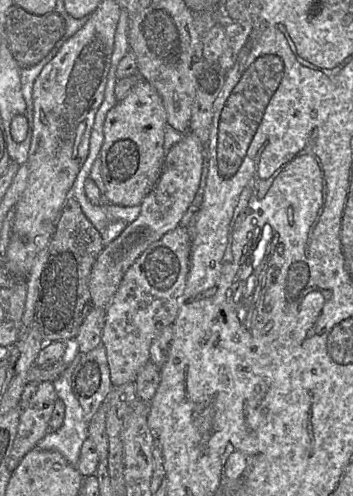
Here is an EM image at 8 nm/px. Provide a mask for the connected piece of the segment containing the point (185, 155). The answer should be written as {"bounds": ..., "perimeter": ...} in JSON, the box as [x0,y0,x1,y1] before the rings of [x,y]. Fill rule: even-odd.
{"bounds":[89,130,205,309],"perimeter":[[[189,130],[184,133],[181,141],[166,152],[162,173],[141,202],[138,217],[116,239],[104,246],[92,267],[89,278],[92,307],[107,309],[124,274],[134,261],[150,244],[179,226],[199,188],[205,161],[205,145]]]}

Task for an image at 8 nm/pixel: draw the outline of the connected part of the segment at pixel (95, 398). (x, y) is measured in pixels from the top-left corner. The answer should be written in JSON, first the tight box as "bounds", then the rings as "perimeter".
{"bounds":[71,344,111,424],"perimeter":[[[100,344],[80,354],[71,378],[71,389],[89,424],[111,390],[110,373],[105,347]]]}

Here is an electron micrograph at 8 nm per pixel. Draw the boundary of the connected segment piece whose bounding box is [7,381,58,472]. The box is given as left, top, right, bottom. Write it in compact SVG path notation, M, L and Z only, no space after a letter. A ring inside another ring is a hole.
M44 381L37 385L27 408L20 414L17 434L8 459L8 471L12 472L22 458L36 448L37 443L46 435L57 399L52 382Z

